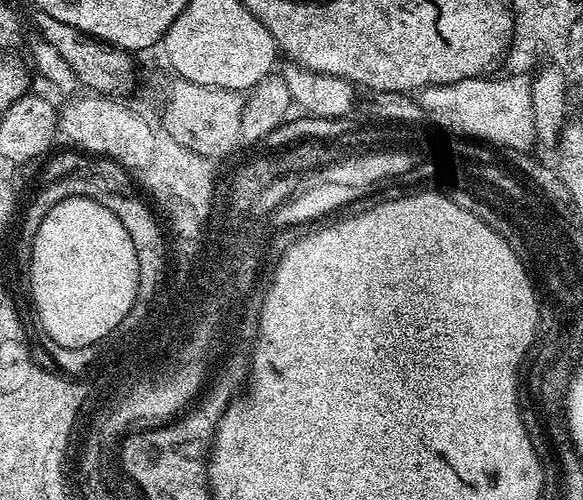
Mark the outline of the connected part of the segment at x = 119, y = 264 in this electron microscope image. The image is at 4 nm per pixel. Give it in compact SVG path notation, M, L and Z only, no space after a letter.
M70 197L46 213L34 237L30 266L28 279L32 282L36 315L44 326L43 334L59 346L82 347L104 339L129 312L134 293L138 291L138 257L134 253L134 241L130 233L122 229L122 221L96 199Z

